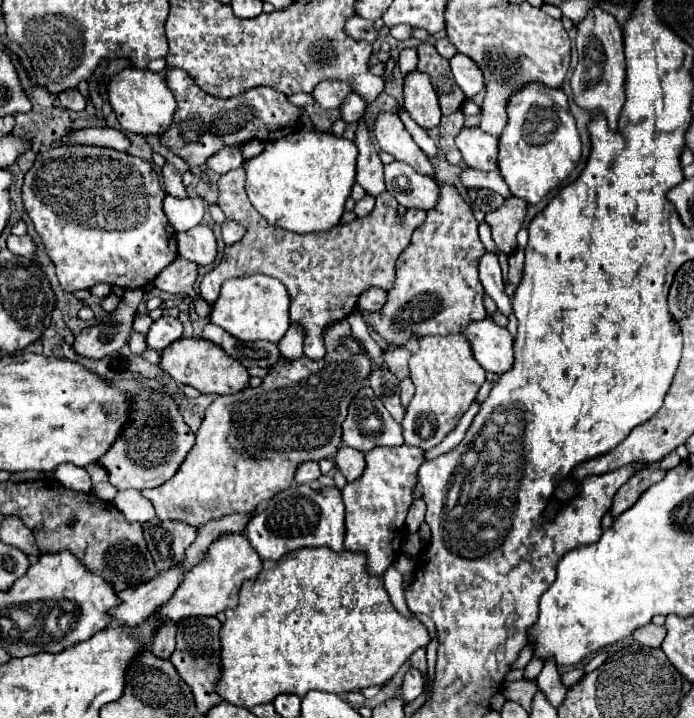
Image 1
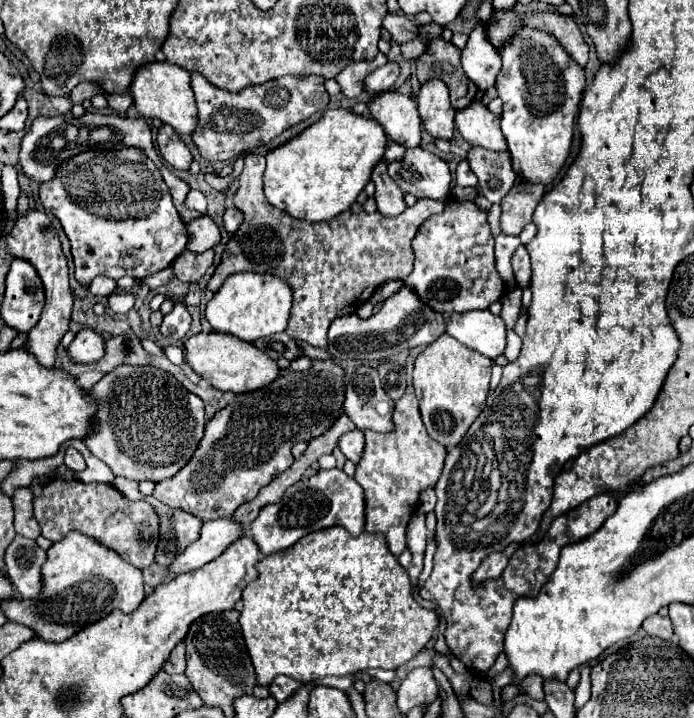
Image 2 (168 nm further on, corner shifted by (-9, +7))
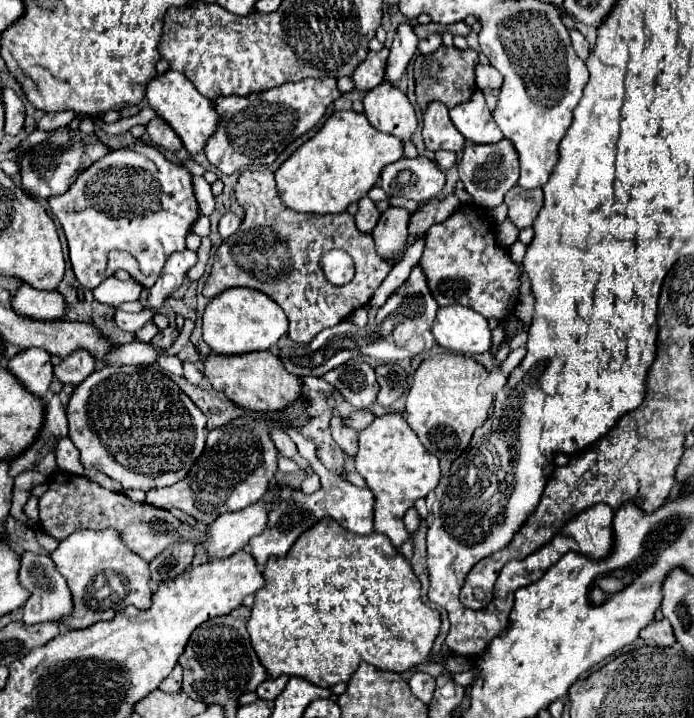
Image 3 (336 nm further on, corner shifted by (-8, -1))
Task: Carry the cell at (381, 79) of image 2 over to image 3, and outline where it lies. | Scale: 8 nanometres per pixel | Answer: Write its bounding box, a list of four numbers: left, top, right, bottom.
[384,24,418,86]

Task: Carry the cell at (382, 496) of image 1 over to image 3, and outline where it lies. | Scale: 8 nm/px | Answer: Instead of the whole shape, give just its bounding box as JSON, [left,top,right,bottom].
[356,412,440,548]

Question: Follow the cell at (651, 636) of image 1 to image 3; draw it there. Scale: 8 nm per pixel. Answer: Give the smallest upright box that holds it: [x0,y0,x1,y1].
[640,620,676,646]

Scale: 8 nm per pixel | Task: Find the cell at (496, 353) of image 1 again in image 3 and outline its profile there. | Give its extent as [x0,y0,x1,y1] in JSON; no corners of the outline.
[432,304,492,354]

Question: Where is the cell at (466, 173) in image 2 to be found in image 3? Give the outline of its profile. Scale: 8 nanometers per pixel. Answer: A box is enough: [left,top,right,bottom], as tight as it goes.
[202,170,460,344]

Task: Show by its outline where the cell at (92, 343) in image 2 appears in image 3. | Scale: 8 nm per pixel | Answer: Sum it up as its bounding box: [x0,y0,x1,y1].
[54,348,96,384]

